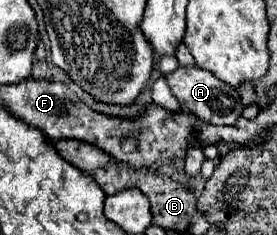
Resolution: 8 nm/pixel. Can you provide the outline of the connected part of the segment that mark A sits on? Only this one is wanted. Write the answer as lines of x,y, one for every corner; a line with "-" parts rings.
180,66
176,72
166,74
166,82
168,82
168,86
172,88
174,96
178,98
182,110
184,110
184,112
188,110
190,114
194,114
196,118
200,118
200,120
204,120
204,122
220,124
220,126
230,126
230,124
234,124
234,122
240,118
240,114
242,114
242,108
244,108
244,106
242,106
242,100
240,100
238,90
236,90
236,88
232,90
232,86
220,82
212,72
200,70
200,68
196,68
196,66
188,66
188,68

